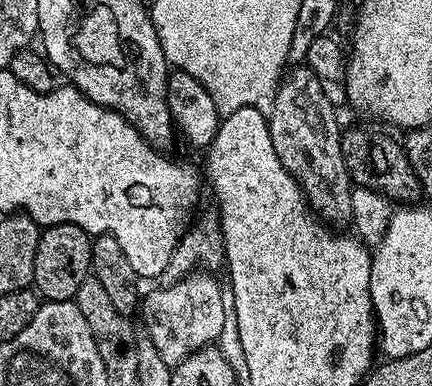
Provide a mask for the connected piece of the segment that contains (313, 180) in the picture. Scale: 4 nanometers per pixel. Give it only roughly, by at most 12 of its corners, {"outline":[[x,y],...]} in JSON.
{"outline":[[306,65],[268,112],[271,145],[308,206],[351,220],[336,107]]}

